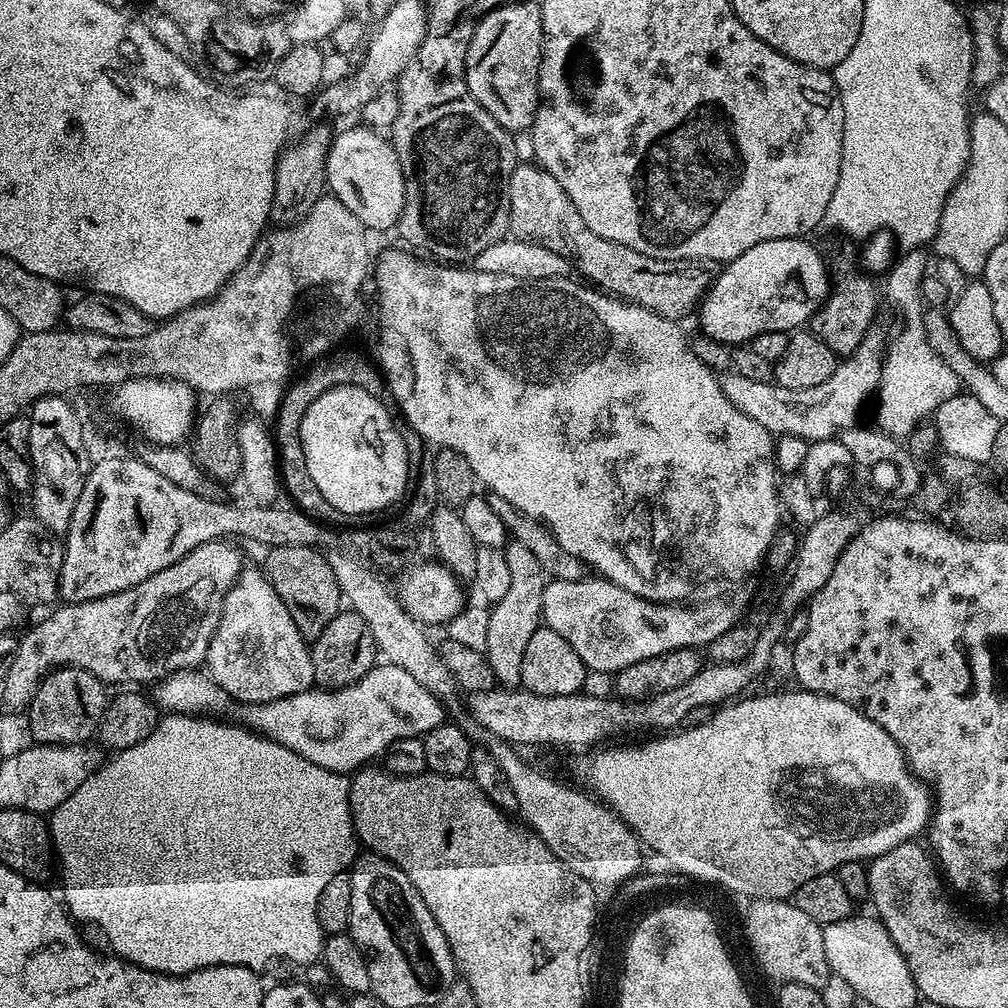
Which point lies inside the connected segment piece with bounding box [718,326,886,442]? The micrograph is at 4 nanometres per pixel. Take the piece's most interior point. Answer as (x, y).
(820, 412)

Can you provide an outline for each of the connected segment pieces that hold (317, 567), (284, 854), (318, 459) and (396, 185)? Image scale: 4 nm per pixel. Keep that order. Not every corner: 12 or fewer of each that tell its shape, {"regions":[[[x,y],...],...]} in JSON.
{"regions":[[[276,546],[262,564],[305,641],[342,611],[328,556]],[[161,715],[50,813],[71,919],[181,977],[317,963],[352,789]],[[318,394],[308,476],[346,518],[403,501],[408,444],[381,397]],[[337,131],[326,188],[373,233],[395,229],[402,162],[383,131]]]}

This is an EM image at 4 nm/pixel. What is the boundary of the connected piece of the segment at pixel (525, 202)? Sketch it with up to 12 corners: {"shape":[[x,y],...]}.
{"shape":[[535,163],[508,187],[515,239],[662,316],[693,311],[711,267],[594,234]]}

